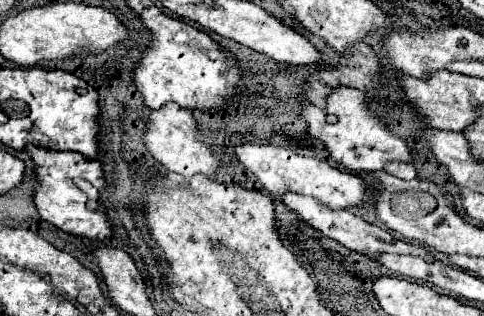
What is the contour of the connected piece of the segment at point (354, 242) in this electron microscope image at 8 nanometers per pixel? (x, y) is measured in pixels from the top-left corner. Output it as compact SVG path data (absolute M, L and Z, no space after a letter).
M290 191L290 193L286 193L286 195L282 197L282 201L284 201L292 211L296 211L296 213L300 215L300 219L304 219L304 221L310 223L314 229L322 231L326 237L330 237L330 239L334 239L334 241L346 245L346 247L352 249L352 251L364 253L364 255L368 255L368 257L378 257L378 255L382 255L382 253L398 253L398 255L418 255L418 257L422 257L424 261L436 261L434 253L428 251L426 247L414 245L414 243L398 241L398 239L392 237L390 231L384 231L384 229L380 229L380 227L376 227L376 225L372 225L372 223L366 223L362 217L356 217L356 215L352 215L352 213L348 213L348 211L330 211L330 209L326 209L320 201L316 201L314 197L304 197L304 195L298 195L298 193L292 193L292 191Z

